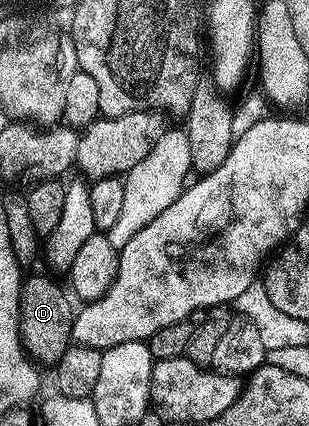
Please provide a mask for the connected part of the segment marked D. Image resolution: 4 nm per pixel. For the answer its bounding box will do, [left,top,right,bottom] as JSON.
[20,276,76,367]

